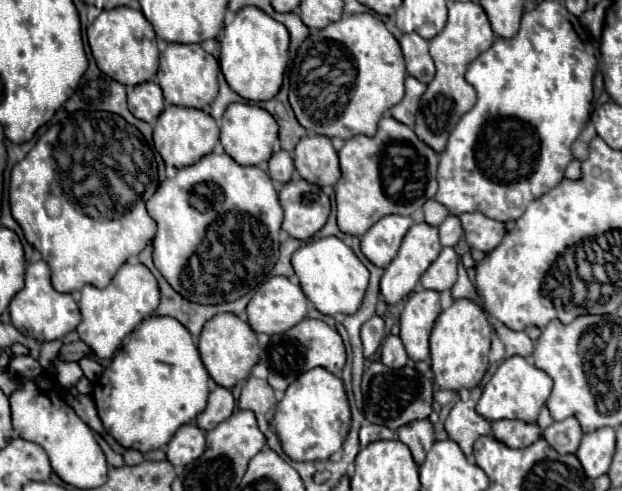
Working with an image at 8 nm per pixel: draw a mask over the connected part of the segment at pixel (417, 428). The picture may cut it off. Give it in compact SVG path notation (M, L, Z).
M415 420L411 424L405 424L397 430L399 434L399 440L403 444L409 446L411 454L413 454L413 460L417 464L423 464L425 456L427 456L427 442L433 442L433 424L429 420Z

